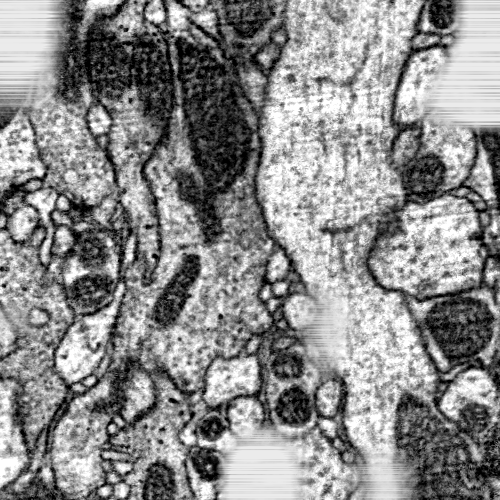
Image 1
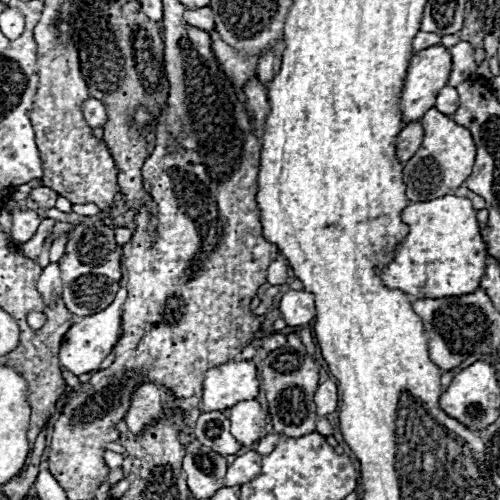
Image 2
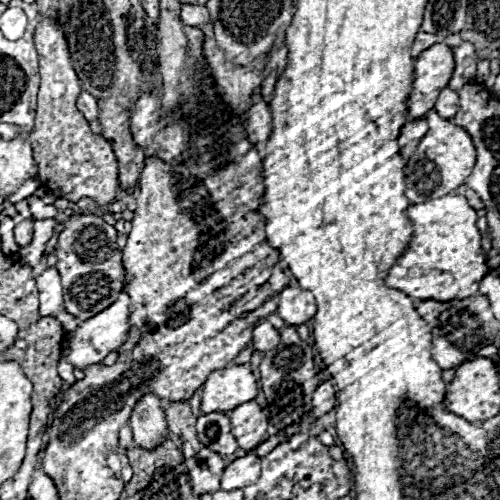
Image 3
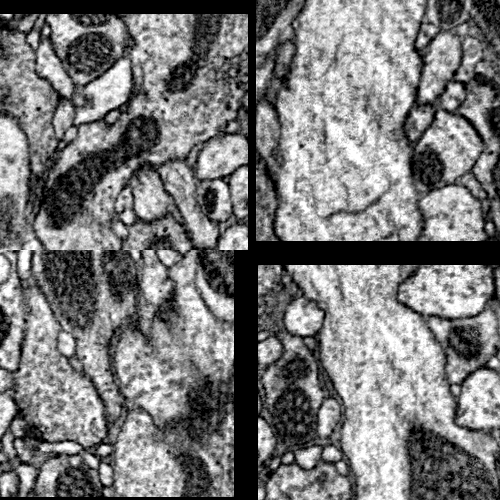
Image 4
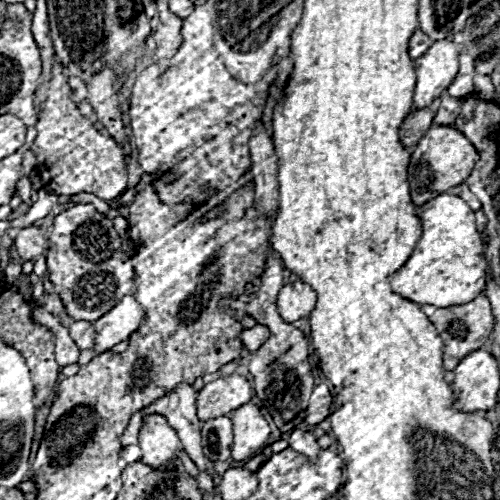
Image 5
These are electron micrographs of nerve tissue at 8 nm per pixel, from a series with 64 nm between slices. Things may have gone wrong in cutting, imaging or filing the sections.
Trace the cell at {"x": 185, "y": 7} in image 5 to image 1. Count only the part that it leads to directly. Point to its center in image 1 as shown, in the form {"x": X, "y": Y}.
{"x": 208, "y": 20}

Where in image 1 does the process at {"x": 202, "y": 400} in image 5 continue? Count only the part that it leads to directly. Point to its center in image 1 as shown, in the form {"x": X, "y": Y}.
{"x": 237, "y": 376}

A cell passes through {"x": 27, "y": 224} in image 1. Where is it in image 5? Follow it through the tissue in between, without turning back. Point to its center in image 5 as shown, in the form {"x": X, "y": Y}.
{"x": 31, "y": 246}

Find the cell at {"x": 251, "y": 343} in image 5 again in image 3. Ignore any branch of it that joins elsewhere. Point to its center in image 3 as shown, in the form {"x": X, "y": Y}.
{"x": 265, "y": 337}

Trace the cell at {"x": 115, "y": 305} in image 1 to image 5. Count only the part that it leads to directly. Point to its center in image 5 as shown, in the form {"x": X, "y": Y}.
{"x": 116, "y": 327}

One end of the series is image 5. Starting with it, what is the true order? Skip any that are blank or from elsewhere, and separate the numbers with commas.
5, 4, 3, 2, 1

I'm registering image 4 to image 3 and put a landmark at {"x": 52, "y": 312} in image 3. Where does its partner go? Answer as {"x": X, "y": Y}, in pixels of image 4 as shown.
{"x": 49, "y": 76}

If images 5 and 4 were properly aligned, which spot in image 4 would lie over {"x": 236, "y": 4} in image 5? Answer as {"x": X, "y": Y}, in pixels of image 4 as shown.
{"x": 220, "y": 250}

